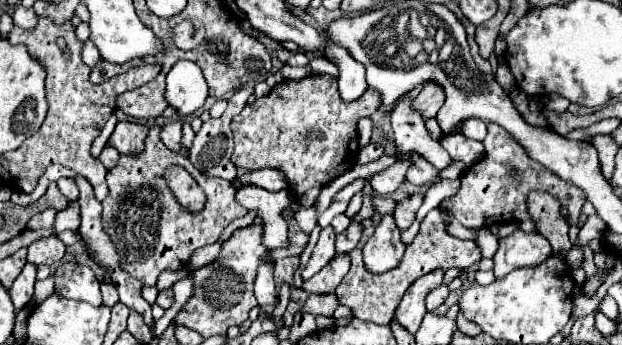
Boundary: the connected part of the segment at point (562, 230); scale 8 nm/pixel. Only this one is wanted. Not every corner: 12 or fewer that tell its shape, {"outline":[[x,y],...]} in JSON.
{"outline":[[548,192],[526,196],[528,214],[554,254],[572,248],[560,202]]}

